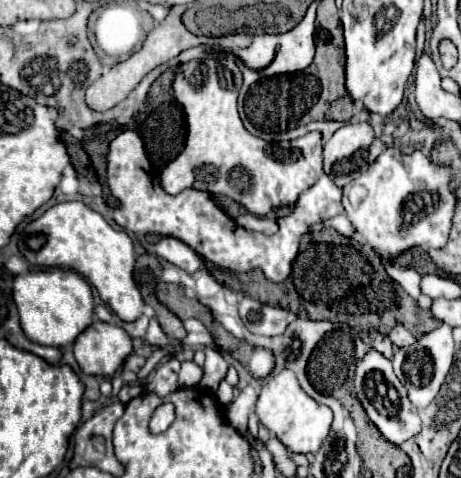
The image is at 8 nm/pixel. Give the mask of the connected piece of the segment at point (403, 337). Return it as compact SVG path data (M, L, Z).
M395 324L391 330L389 330L389 340L395 344L395 346L407 346L407 344L413 344L415 338L411 336L411 332L403 326L403 324Z

